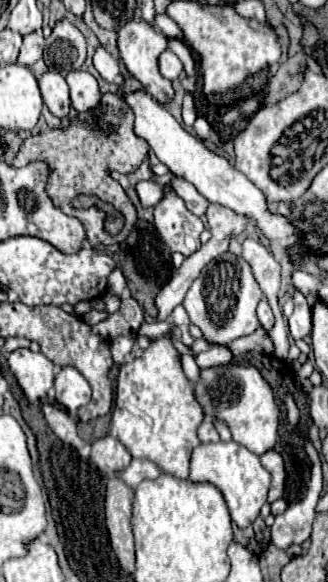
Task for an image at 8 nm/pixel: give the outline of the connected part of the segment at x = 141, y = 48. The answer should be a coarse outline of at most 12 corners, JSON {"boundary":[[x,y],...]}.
{"boundary":[[145,20],[119,28],[121,60],[159,102],[175,90],[159,72],[165,34]]}

